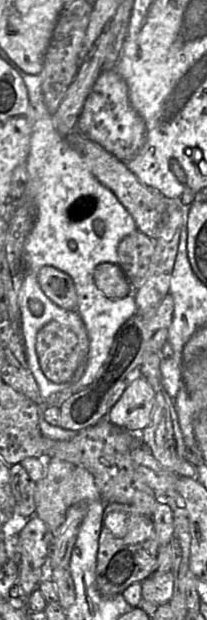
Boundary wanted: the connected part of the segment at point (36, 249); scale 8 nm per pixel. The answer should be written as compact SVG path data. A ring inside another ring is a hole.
M34 115L34 125L33 125L33 130L32 130L31 140L30 140L30 150L29 150L29 154L28 154L28 157L27 157L27 171L28 171L28 181L27 181L26 188L30 191L30 195L34 195L34 197L37 198L37 204L38 204L39 213L38 213L38 215L37 215L37 223L36 223L34 229L32 230L31 234L29 235L29 237L28 237L28 239L27 239L27 241L26 241L26 244L25 244L25 253L27 254L27 276L25 277L24 282L23 282L23 285L22 285L20 291L19 291L19 295L18 295L18 304L19 304L20 311L21 311L21 328L22 328L22 333L23 333L23 337L24 337L24 344L25 344L25 349L26 349L26 360L27 360L27 363L28 363L28 365L29 365L29 367L30 367L32 373L33 373L34 379L36 380L36 382L37 382L37 384L38 384L38 387L39 387L39 389L40 389L40 393L41 393L42 397L43 397L44 399L47 399L47 398L49 398L49 397L51 397L51 396L53 396L53 395L55 395L55 394L57 394L57 393L59 393L59 392L65 390L65 389L67 389L71 384L74 384L75 382L77 382L77 381L81 378L81 376L83 375L83 373L84 373L84 371L85 371L86 360L87 360L88 358L90 358L91 356L95 356L94 359L98 358L98 360L99 360L99 359L102 359L102 360L103 360L102 363L100 364L100 367L98 368L98 370L100 370L101 367L103 366L103 364L105 363L107 357L108 357L108 354L109 354L109 352L110 352L110 350L111 350L111 347L112 347L112 344L113 344L113 342L114 342L114 337L115 337L116 333L118 332L118 330L120 329L120 327L121 327L126 321L128 321L132 316L134 316L134 315L137 313L137 305L136 305L135 297L134 297L134 294L133 294L133 293L132 293L132 294L129 294L128 296L126 296L126 297L124 297L124 298L122 298L122 299L119 299L119 300L109 299L109 298L107 298L107 297L103 294L102 291L100 291L100 290L97 288L97 286L96 286L96 284L95 284L95 282L94 282L94 269L95 269L95 267L96 267L97 265L99 265L100 263L113 263L113 264L118 264L118 265L119 265L119 263L118 263L118 262L119 262L119 257L118 257L118 253L117 253L118 245L119 245L120 241L121 241L123 238L125 238L127 235L131 234L132 232L136 231L136 230L137 230L137 226L136 226L135 221L134 221L133 217L131 216L131 214L126 210L126 208L123 206L123 204L117 199L117 197L115 196L115 194L114 194L109 188L107 188L107 187L104 186L101 182L99 182L99 180L98 180L98 179L93 175L93 173L90 171L90 169L88 168L87 164L85 163L85 161L84 161L83 158L81 157L81 155L80 155L75 149L73 149L73 148L72 148L72 147L66 142L65 137L61 136L61 135L58 133L58 131L56 130L55 126L54 126L54 124L53 124L53 116L52 116L52 119L51 119L51 117L50 117L49 115L45 115L45 118L36 118L36 119L35 119L35 115ZM98 221L102 222L103 225L104 225L104 229L103 229L102 234L98 234L98 233L96 232L96 230L95 230L95 224L96 224ZM44 266L52 266L52 267L55 267L55 268L57 268L57 269L59 269L59 270L65 272L66 274L68 274L68 275L73 279L74 284L75 284L75 288L76 288L77 299L78 299L78 301L77 301L77 311L78 311L78 313L80 314L80 317L81 317L82 321L84 322L84 324L82 323L82 321L81 321L81 319L79 318L78 315L76 315L75 313L72 313L72 312L69 312L69 311L66 311L66 310L62 310L62 309L60 309L60 307L57 306L54 302L52 302L52 301L51 301L51 300L45 295L45 293L42 291L42 289L41 289L41 287L40 287L40 285L39 285L38 279L37 279L37 275L38 275L39 270L40 270L42 267L44 267ZM32 300L40 301L40 302L44 305L44 312L43 312L43 314L42 314L41 316L39 316L39 317L34 316L34 315L31 313L31 311L30 311L29 303L30 303L30 301L32 301ZM51 321L57 321L57 322L59 322L59 323L61 323L61 324L63 324L63 325L66 325L67 327L69 327L69 328L70 328L70 329L76 334L76 336L77 336L77 338L78 338L78 343L79 343L79 346L80 346L80 365L78 366L77 370L75 371L75 373L74 373L74 375L73 375L71 381L70 381L70 382L67 382L67 383L57 384L57 383L53 383L53 382L51 382L49 379L47 379L47 377L44 375L44 373L43 373L43 371L42 371L42 369L41 369L41 367L40 367L39 359L38 359L38 356L37 356L37 353L36 353L36 337L37 337L37 334L38 334L39 330L40 330L43 326L45 326L47 323L49 323L49 322L51 322Z

